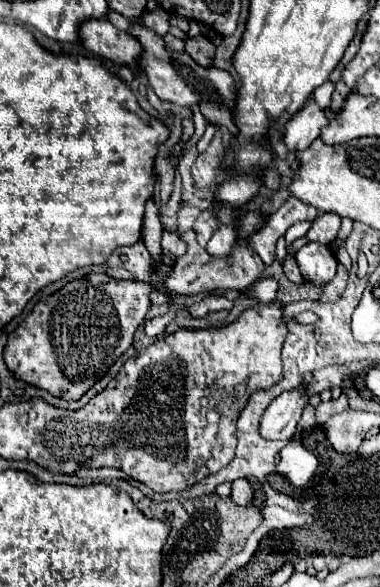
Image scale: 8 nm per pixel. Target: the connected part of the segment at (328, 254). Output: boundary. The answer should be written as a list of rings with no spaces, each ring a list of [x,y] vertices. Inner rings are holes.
[[[327,245],[301,247],[301,273],[313,283],[327,283],[337,271],[337,261]]]

